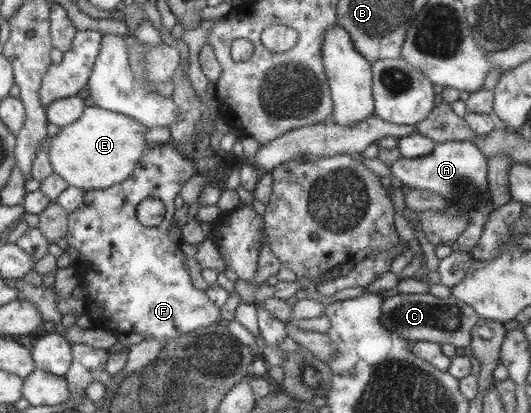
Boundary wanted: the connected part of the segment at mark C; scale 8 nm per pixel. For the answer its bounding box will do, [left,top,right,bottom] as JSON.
[379,293,479,348]

